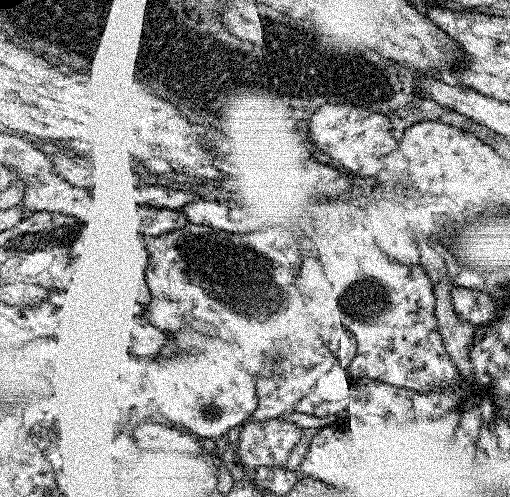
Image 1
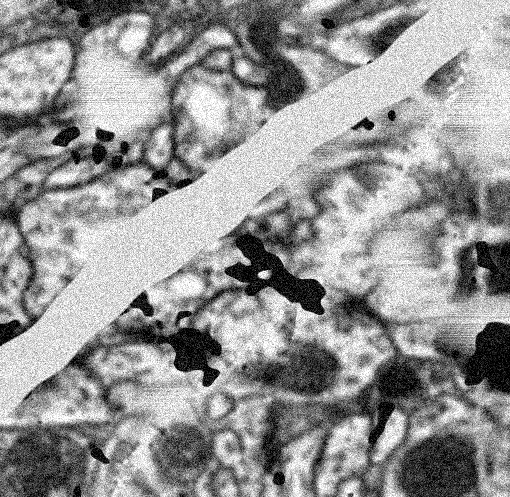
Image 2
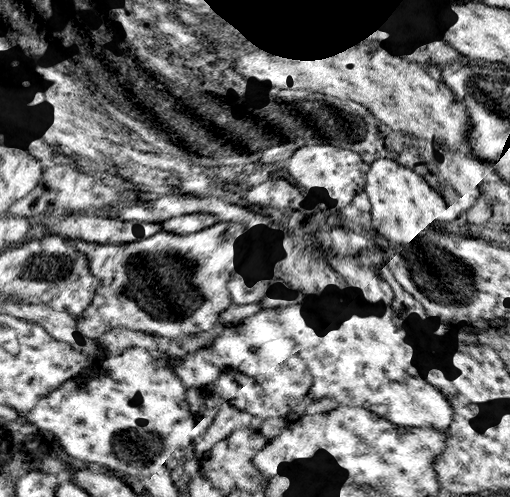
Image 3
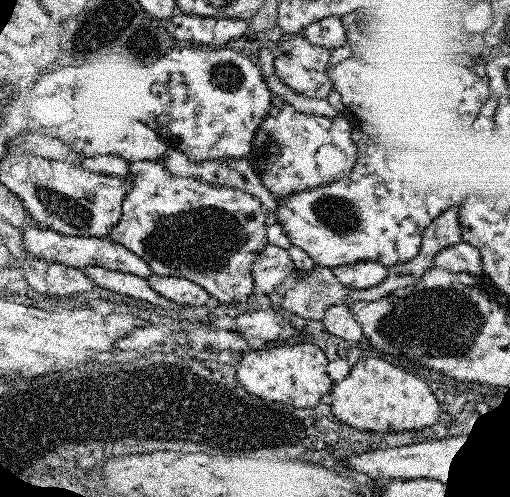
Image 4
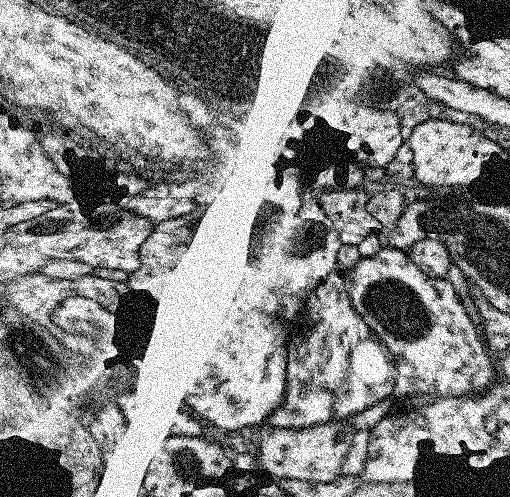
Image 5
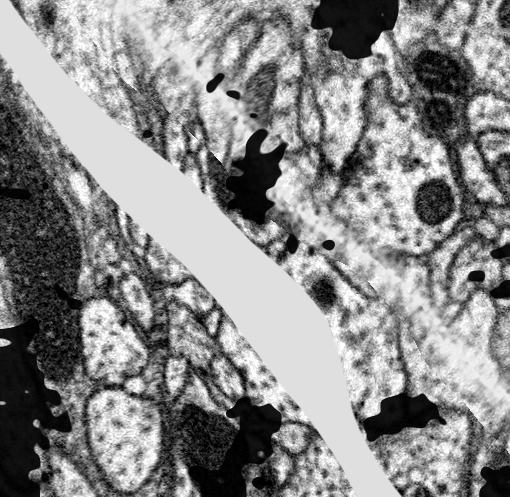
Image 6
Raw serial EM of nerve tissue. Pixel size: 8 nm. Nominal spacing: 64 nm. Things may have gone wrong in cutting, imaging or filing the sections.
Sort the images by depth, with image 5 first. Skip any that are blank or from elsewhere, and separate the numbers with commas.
5, 1, 4, 6, 3, 2

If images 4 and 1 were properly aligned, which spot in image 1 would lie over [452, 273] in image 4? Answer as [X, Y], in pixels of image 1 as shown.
[476, 284]

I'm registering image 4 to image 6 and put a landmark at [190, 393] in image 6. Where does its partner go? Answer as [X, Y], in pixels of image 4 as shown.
[364, 321]

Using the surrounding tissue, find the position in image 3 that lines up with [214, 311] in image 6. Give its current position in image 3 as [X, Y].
[267, 303]

